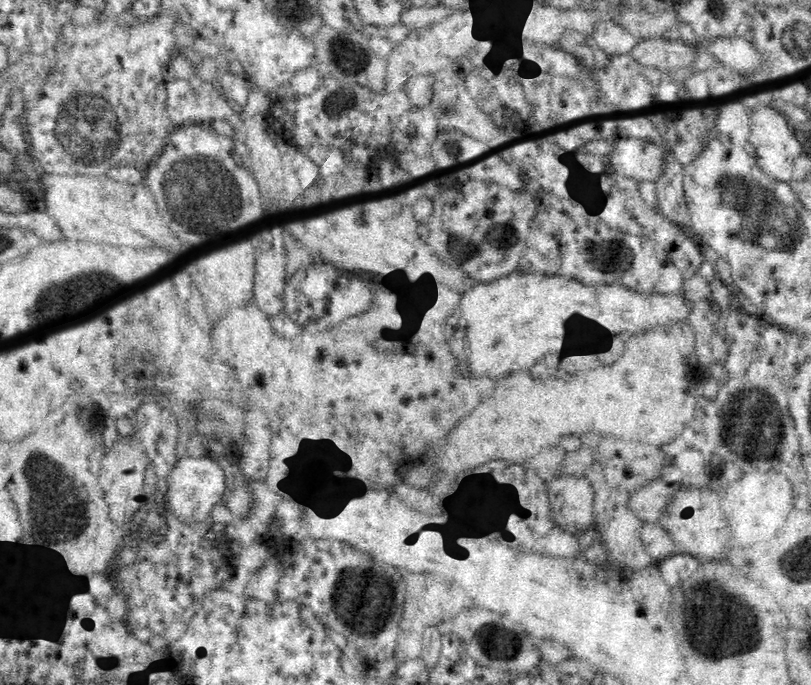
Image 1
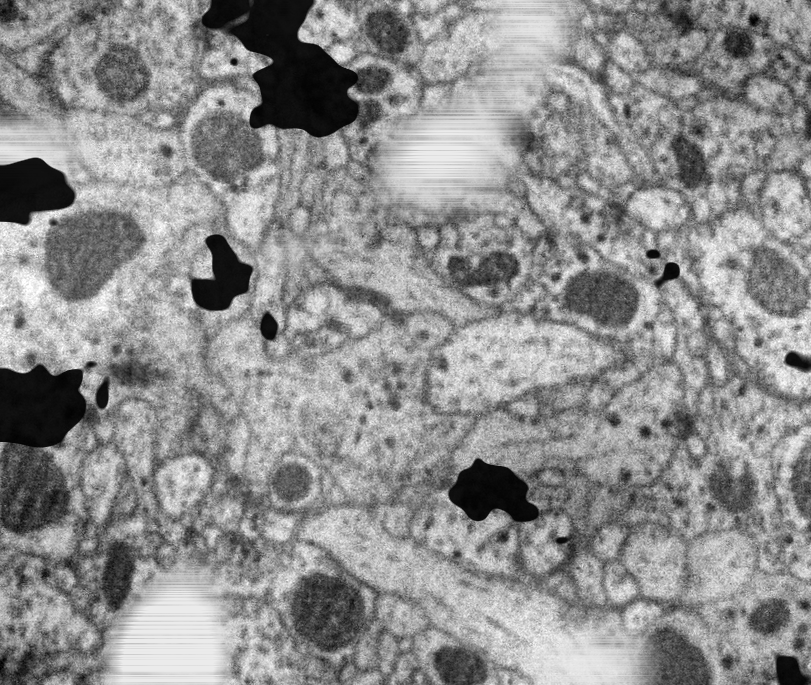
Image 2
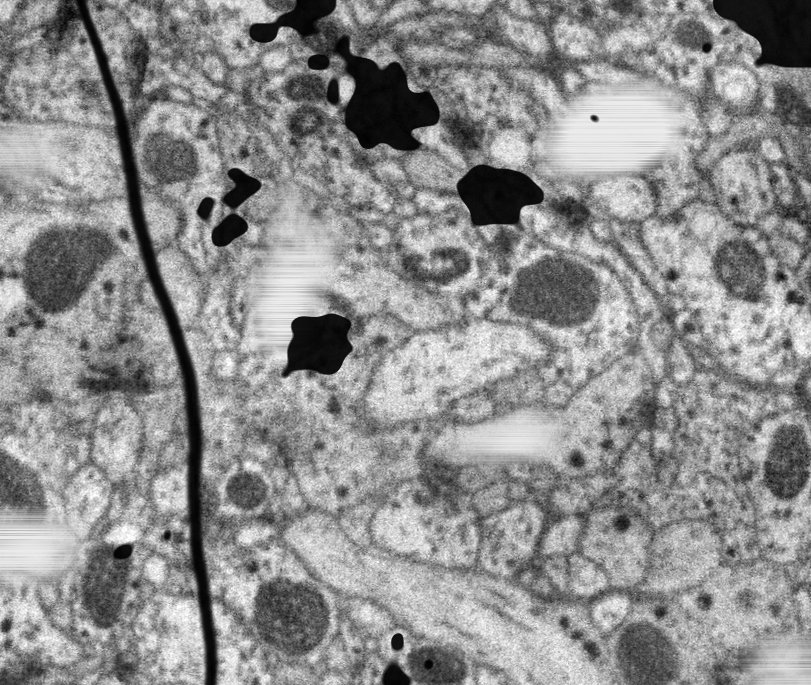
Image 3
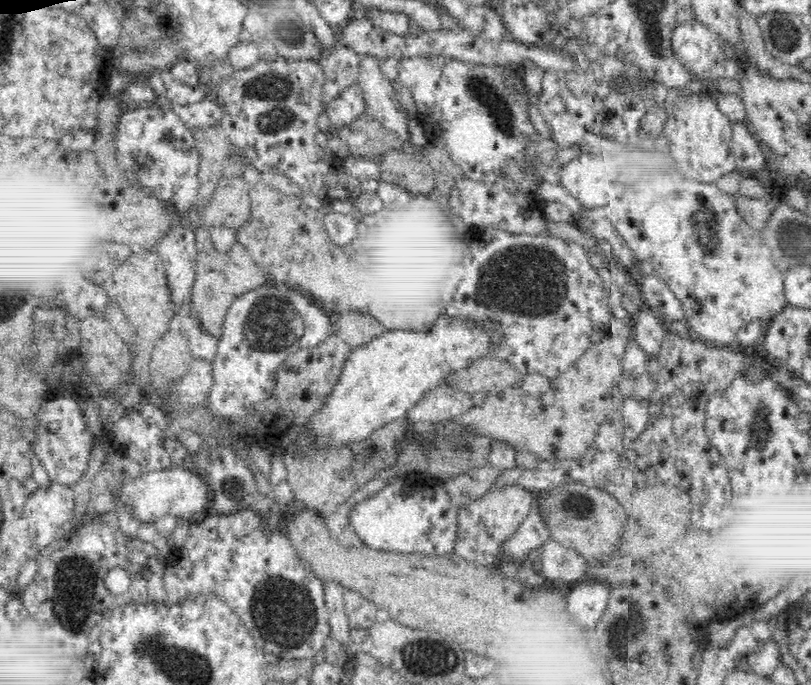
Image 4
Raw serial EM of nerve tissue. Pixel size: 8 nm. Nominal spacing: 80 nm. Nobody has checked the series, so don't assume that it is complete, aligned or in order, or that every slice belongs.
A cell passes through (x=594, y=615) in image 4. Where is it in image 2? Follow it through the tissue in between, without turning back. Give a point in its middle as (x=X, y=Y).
(x=638, y=616)

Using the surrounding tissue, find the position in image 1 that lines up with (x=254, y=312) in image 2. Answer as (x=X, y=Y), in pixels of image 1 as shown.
(x=254, y=299)

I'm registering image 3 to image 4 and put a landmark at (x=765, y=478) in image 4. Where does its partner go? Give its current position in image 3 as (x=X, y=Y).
(x=790, y=523)

